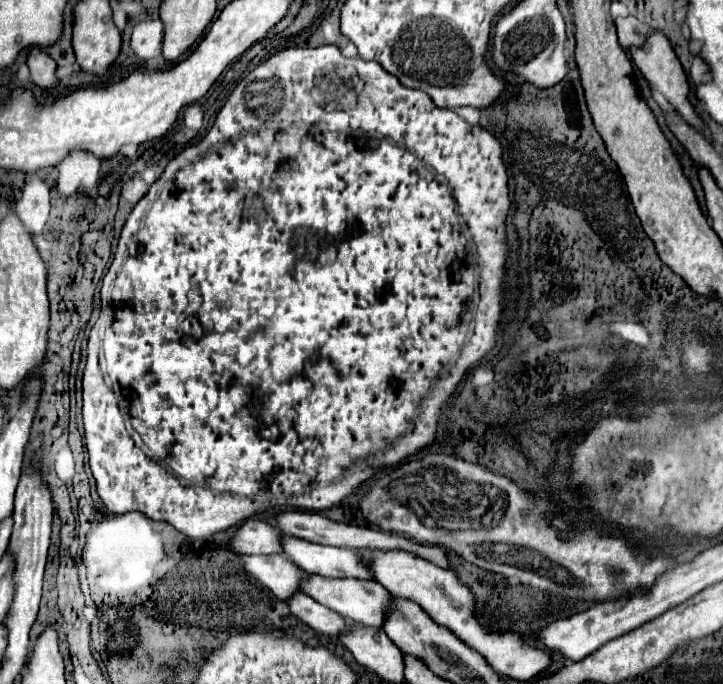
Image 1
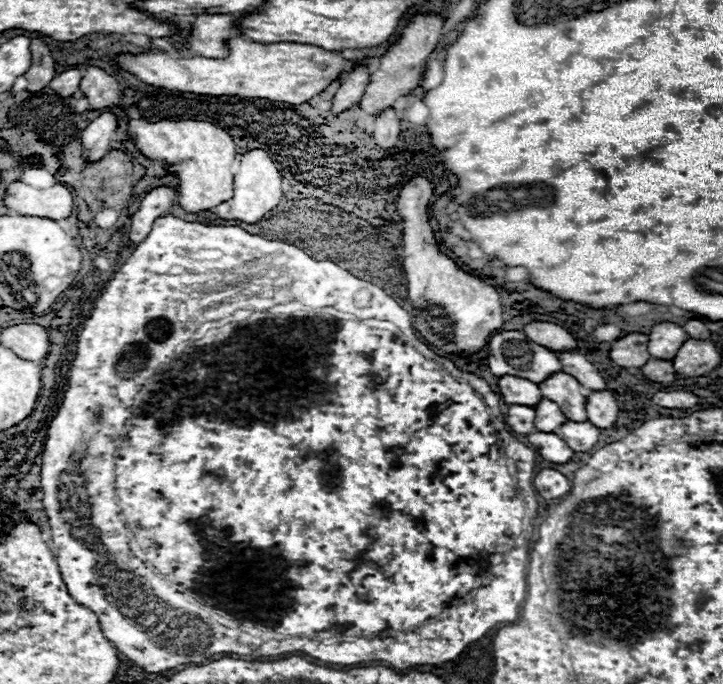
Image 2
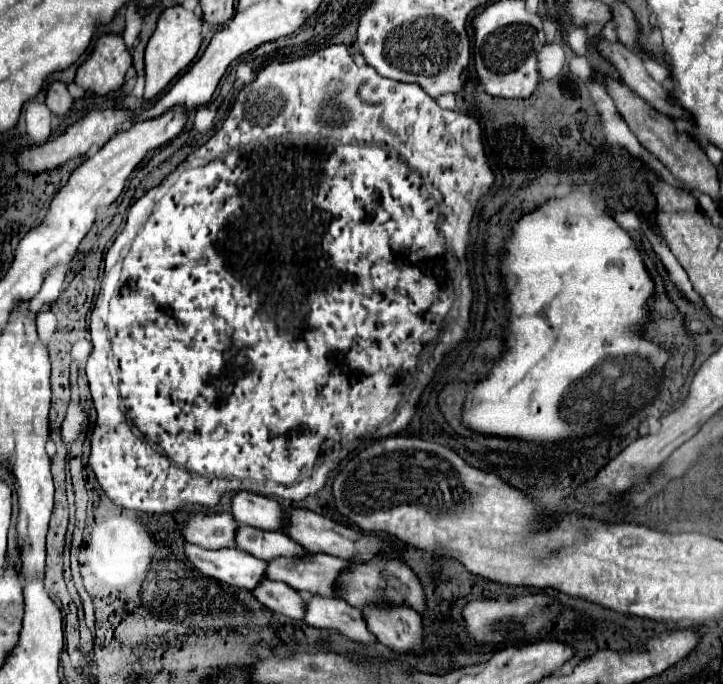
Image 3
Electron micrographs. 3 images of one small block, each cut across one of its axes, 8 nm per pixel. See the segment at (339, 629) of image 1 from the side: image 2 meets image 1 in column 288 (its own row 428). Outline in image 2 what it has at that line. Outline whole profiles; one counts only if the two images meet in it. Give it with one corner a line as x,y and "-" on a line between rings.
608,390
590,392
590,396
586,398
586,412
588,412
588,420
596,428
606,430
606,428
612,428
616,424
618,404

